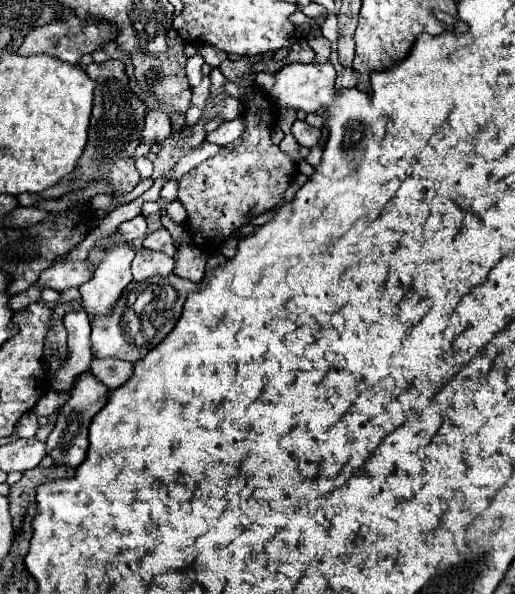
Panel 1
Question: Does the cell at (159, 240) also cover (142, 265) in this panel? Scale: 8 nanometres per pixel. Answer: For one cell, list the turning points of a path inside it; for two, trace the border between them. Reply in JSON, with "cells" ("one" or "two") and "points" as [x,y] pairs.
{"cells":"two","points":[[142,247],[145,247],[146,249],[151,249],[152,251],[162,252],[163,254],[169,255],[170,257],[175,257]]}

